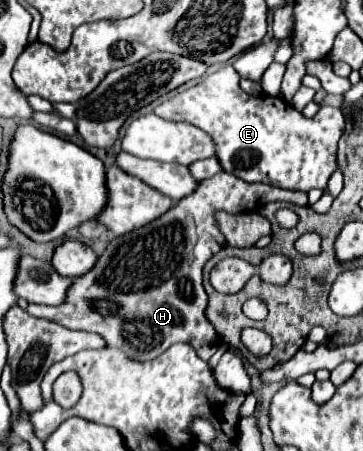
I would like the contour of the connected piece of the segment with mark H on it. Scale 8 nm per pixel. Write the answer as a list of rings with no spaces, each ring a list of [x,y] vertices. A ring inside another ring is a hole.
[[[227,172],[201,180],[191,196],[179,200],[153,224],[111,240],[93,272],[87,272],[73,282],[65,304],[29,304],[27,312],[55,320],[69,330],[95,332],[107,346],[121,348],[133,360],[153,360],[171,344],[187,342],[195,348],[197,356],[207,362],[219,348],[219,336],[209,320],[205,320],[207,294],[201,284],[201,270],[213,254],[225,248],[225,238],[217,226],[215,212],[252,212],[273,200],[307,206],[307,192],[289,192],[269,184],[249,184]]]

